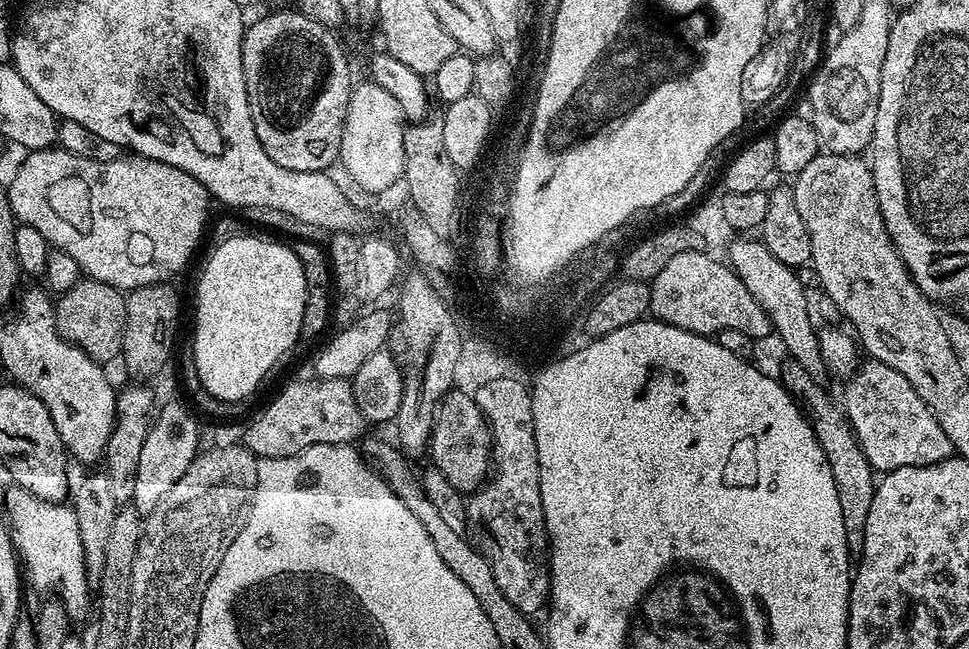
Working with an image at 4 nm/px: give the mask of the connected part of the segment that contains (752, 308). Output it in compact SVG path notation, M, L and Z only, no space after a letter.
M707 251L683 252L666 266L650 282L650 312L663 324L678 326L687 332L699 336L715 337L722 330L742 330L742 334L760 342L764 335L772 332L772 323L754 302L754 294L746 290L746 286L723 259L715 260Z

